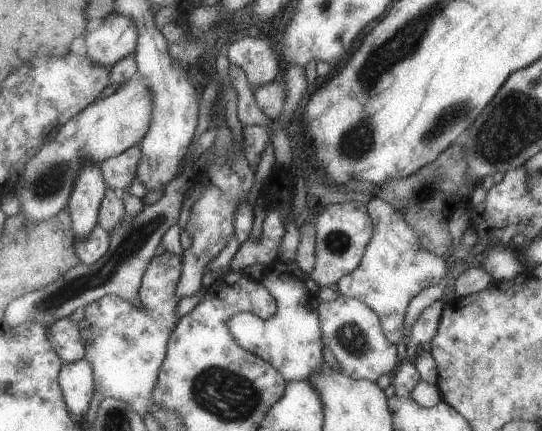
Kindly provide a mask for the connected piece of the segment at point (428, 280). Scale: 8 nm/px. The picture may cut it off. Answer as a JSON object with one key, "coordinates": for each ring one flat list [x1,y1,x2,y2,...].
{"coordinates":[[372,196,364,207,370,216,373,234,356,268,336,282,337,293,344,297,360,300,363,304,366,304,379,317,384,337,392,345,396,345,402,339,403,316,405,310,407,310,409,300,418,292,421,292,423,288,439,284,447,276,447,272,451,267,445,264,444,257,437,256,421,246,419,235,416,234,415,229,406,223,403,215,391,203,384,201,379,196]]}

